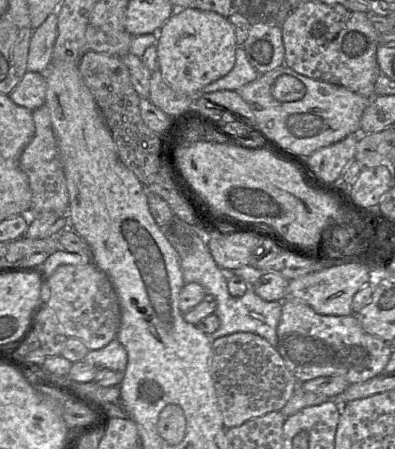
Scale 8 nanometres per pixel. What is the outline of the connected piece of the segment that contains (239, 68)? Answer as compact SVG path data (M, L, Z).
M243 45L237 47L236 62L233 69L224 77L208 84L201 90L201 94L221 90L236 91L238 88L256 80L260 73L250 64Z

